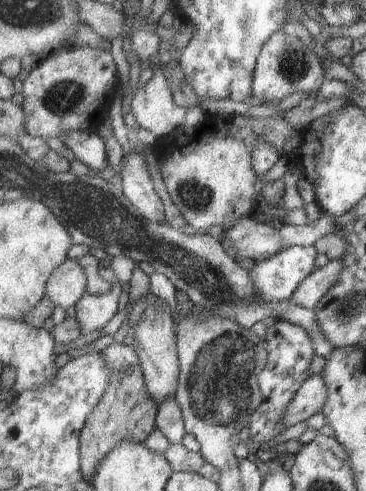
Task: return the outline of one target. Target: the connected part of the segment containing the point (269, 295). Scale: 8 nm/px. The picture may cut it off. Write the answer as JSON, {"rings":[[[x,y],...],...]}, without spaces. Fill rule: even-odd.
{"rings":[[[294,246],[276,253],[267,260],[255,261],[255,266],[249,274],[255,281],[256,291],[268,302],[268,306],[273,308],[274,304],[291,300],[294,292],[298,290],[299,283],[316,270],[317,253],[319,252],[314,246]]]}

